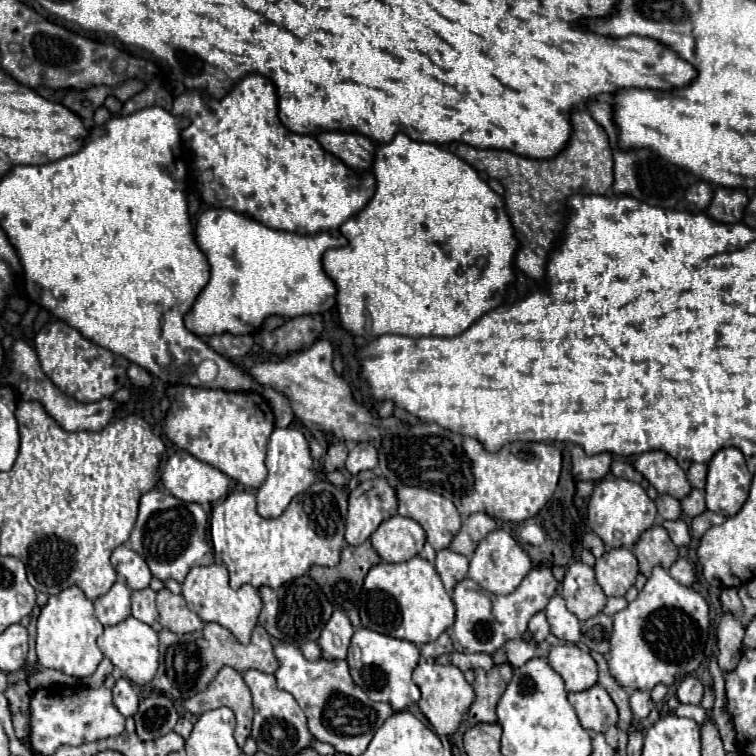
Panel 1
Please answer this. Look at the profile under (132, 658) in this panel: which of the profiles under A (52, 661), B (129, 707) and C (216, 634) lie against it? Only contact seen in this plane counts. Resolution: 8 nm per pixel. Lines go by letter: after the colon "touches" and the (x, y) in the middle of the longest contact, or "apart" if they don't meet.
A: touches (97, 642)
B: touches (131, 682)
C: touches (158, 659)

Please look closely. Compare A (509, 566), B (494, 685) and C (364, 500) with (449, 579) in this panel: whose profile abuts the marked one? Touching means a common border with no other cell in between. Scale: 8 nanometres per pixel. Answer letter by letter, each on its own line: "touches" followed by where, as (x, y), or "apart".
A: touches (468, 567)
B: apart
C: apart

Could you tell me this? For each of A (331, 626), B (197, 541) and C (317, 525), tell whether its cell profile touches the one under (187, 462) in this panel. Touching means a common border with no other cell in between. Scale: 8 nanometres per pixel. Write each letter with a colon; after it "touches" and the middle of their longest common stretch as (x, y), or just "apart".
A: apart
B: touches (181, 499)
C: touches (221, 498)

